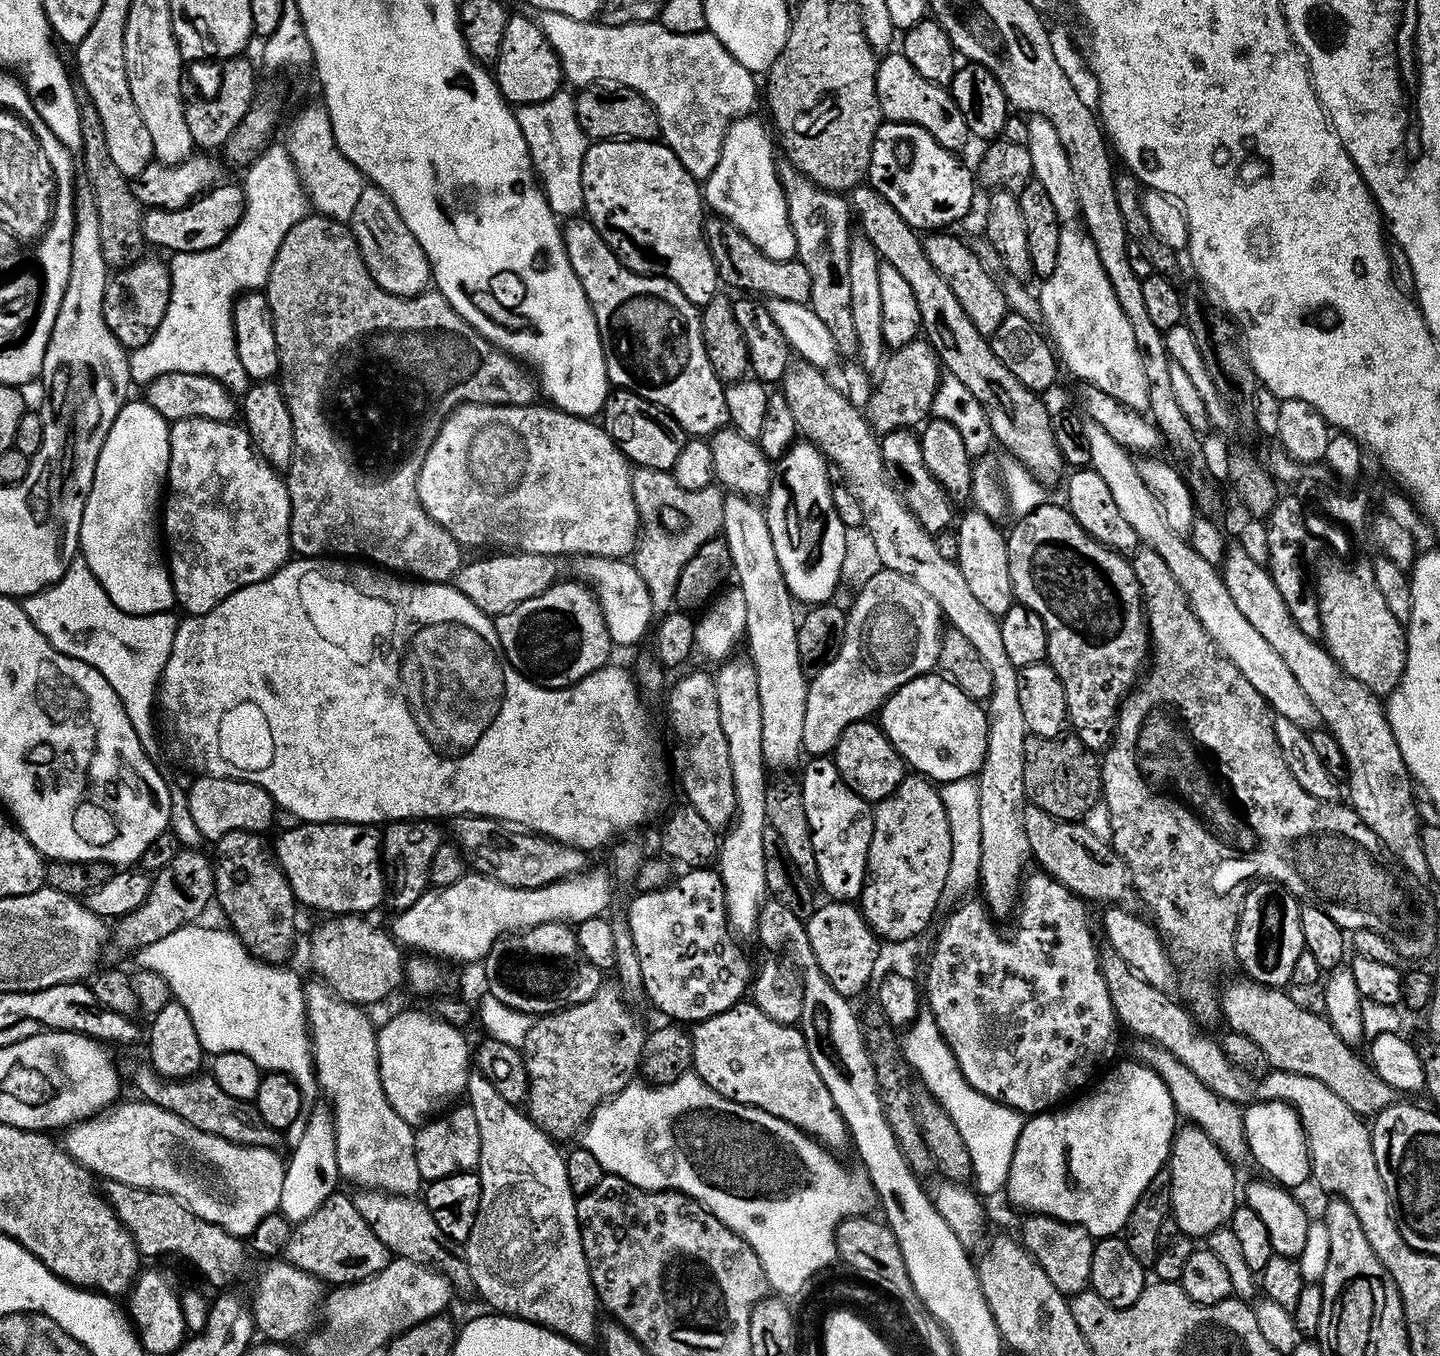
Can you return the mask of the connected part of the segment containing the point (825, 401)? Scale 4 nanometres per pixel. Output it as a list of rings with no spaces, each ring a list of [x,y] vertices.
[[[796,362],[789,367],[787,374],[785,374],[782,381],[782,391],[786,402],[790,402],[790,414],[794,414],[794,422],[798,429],[799,435],[803,437],[805,441],[811,442],[824,453],[825,457],[833,465],[836,464],[840,467],[840,472],[842,475],[843,483],[848,485],[849,490],[854,494],[854,498],[858,498],[858,506],[862,506],[862,514],[864,515],[863,527],[868,528],[868,536],[872,539],[872,548],[876,551],[876,556],[880,559],[879,567],[881,569],[887,570],[889,572],[897,572],[902,574],[906,578],[910,578],[914,582],[918,582],[918,586],[922,586],[922,590],[926,590],[926,594],[930,594],[930,598],[934,598],[934,602],[938,602],[940,611],[942,613],[943,619],[947,621],[951,628],[958,630],[958,634],[962,634],[965,638],[970,638],[970,643],[974,645],[974,650],[978,650],[978,654],[982,654],[982,662],[986,662],[986,666],[990,670],[992,675],[992,694],[988,697],[986,701],[986,711],[988,713],[988,741],[986,742],[986,758],[984,759],[984,765],[980,767],[978,773],[978,779],[976,780],[976,785],[978,786],[978,819],[980,821],[982,829],[982,862],[980,863],[980,883],[978,885],[979,891],[984,891],[984,896],[982,895],[983,903],[986,905],[989,913],[993,917],[1001,918],[1000,916],[1011,917],[1013,913],[1017,911],[1018,901],[1020,898],[1020,890],[1022,887],[1022,881],[1025,879],[1026,871],[1024,872],[1024,867],[1030,864],[1032,860],[1032,851],[1030,850],[1030,841],[1026,838],[1026,826],[1022,826],[1022,801],[1025,799],[1024,795],[1024,737],[1029,735],[1028,727],[1026,726],[1026,718],[1022,718],[1022,706],[1018,703],[1018,670],[1010,662],[1010,657],[1006,655],[1006,646],[1002,642],[1002,630],[1000,629],[1000,622],[997,616],[990,614],[990,610],[986,610],[986,606],[982,606],[982,602],[978,602],[978,598],[974,598],[974,594],[970,590],[970,585],[967,584],[966,578],[962,578],[962,570],[959,564],[954,560],[947,560],[942,558],[942,554],[938,551],[938,546],[936,545],[936,537],[931,532],[927,532],[925,528],[918,522],[918,518],[911,510],[904,505],[904,499],[896,492],[896,487],[891,484],[888,480],[888,475],[884,469],[884,463],[882,462],[882,450],[880,449],[880,441],[878,439],[877,433],[872,431],[872,425],[868,423],[868,417],[863,411],[860,412],[851,404],[852,400],[847,396],[839,393],[838,390],[834,390],[833,387],[826,382],[823,371],[816,368],[813,365],[807,364],[805,362]]]

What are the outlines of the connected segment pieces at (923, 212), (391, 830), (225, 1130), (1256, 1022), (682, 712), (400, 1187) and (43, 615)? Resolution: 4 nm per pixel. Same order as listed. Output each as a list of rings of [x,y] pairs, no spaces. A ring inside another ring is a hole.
[[[891,122],[881,123],[876,129],[872,157],[866,177],[867,183],[876,189],[911,228],[917,230],[944,230],[955,220],[960,220],[972,208],[972,195],[976,188],[972,185],[972,176],[959,164],[957,157],[948,152],[935,140],[930,133],[922,130],[917,124],[893,124]]]
[[[394,820],[383,829],[380,837],[380,858],[384,866],[387,907],[401,912],[414,906],[414,902],[418,902],[418,898],[422,898],[422,894],[428,891],[430,858],[434,858],[442,842],[440,826],[434,820]]]
[[[144,1066],[133,1074],[132,1084],[136,1087],[135,1095],[139,1099],[178,1114],[178,1118],[190,1122],[190,1126],[206,1134],[226,1138],[226,1142],[247,1148],[267,1148],[273,1143],[274,1130],[262,1122],[262,1114],[258,1114],[255,1103],[226,1094],[226,1090],[222,1090],[222,1086],[218,1086],[210,1074],[188,1076],[185,1080],[168,1080],[159,1076],[151,1066]]]
[[[1239,978],[1228,989],[1219,993],[1220,1011],[1223,1019],[1228,1019],[1228,1028],[1234,1032],[1241,1032],[1258,1050],[1262,1050],[1265,1061],[1277,1072],[1293,1072],[1294,1074],[1306,1074],[1306,1078],[1318,1078],[1322,1086],[1334,1090],[1350,1110],[1354,1110],[1361,1118],[1375,1117],[1386,1106],[1390,1106],[1397,1099],[1397,1092],[1370,1066],[1367,1059],[1364,1060],[1356,1053],[1353,1045],[1342,1042],[1338,1034],[1330,1026],[1330,1022],[1324,1017],[1314,1014],[1310,1010],[1302,1010],[1288,997],[1284,988],[1267,988],[1264,984],[1256,984],[1253,980]]]
[[[688,672],[676,685],[669,687],[668,724],[676,735],[676,749],[672,756],[684,764],[680,772],[680,784],[684,787],[686,804],[698,810],[703,819],[717,832],[723,831],[736,812],[733,774],[726,736],[718,718],[718,702],[715,679],[708,673]]]
[[[320,980],[303,985],[304,1011],[307,1014],[309,1040],[312,1046],[312,1061],[315,1066],[316,1083],[332,1095],[330,1111],[336,1127],[337,1162],[341,1177],[361,1188],[378,1188],[393,1192],[395,1196],[416,1196],[421,1191],[422,1181],[416,1157],[416,1134],[413,1125],[398,1118],[398,1110],[390,1106],[382,1090],[380,1067],[377,1064],[377,1029],[361,1005],[347,1003],[329,991]]]
[[[83,558],[73,560],[57,584],[51,584],[49,588],[35,592],[33,596],[23,597],[22,607],[30,622],[34,622],[36,629],[44,635],[46,642],[50,642],[50,646],[54,646],[54,650],[94,666],[94,670],[98,670],[98,674],[102,674],[102,678],[106,678],[106,682],[114,686],[114,694],[118,694],[120,705],[126,710],[126,718],[130,718],[130,726],[134,726],[134,734],[138,734],[144,748],[155,749],[158,728],[157,725],[156,728],[152,725],[152,708],[154,712],[160,678],[164,675],[164,667],[174,646],[178,623],[175,611],[169,610],[145,616],[116,611],[116,607],[108,603],[106,590],[100,588],[98,578],[94,578],[88,563]]]

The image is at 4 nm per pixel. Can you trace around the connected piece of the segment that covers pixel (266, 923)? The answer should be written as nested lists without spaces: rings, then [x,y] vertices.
[[[230,830],[230,834],[222,834],[222,838],[214,841],[216,856],[211,857],[214,870],[215,907],[224,911],[227,927],[236,933],[246,950],[252,956],[265,960],[268,964],[284,966],[292,956],[292,947],[296,944],[296,911],[298,905],[294,890],[290,890],[290,882],[286,874],[276,863],[273,845],[264,841],[265,837],[258,832],[246,830]]]

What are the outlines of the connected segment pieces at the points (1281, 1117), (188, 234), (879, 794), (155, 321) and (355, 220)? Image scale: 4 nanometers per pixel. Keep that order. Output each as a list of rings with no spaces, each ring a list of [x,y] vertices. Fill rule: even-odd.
[[[1277,1100],[1253,1102],[1243,1109],[1244,1142],[1247,1151],[1265,1168],[1273,1181],[1285,1186],[1293,1186],[1299,1180],[1308,1180],[1308,1141],[1304,1128],[1300,1125],[1300,1115],[1289,1104]]]
[[[217,183],[199,195],[184,208],[166,210],[149,208],[142,218],[142,234],[145,245],[169,248],[169,253],[201,252],[218,246],[238,226],[244,213],[244,190],[239,183]]]
[[[871,719],[859,720],[842,730],[834,749],[834,759],[838,774],[842,774],[842,782],[846,782],[846,786],[850,786],[854,794],[869,802],[879,802],[889,796],[906,775],[903,758],[886,738],[879,723]]]
[[[150,256],[137,260],[128,268],[119,269],[109,279],[103,295],[103,318],[126,350],[141,348],[150,342],[165,317],[171,285],[168,264]]]
[[[365,185],[354,206],[350,227],[366,262],[366,270],[370,270],[374,282],[378,282],[382,290],[395,296],[416,296],[429,287],[432,268],[426,254],[422,246],[418,246],[418,238],[410,234],[410,226],[402,222],[402,214],[398,214],[394,202],[379,187]]]

